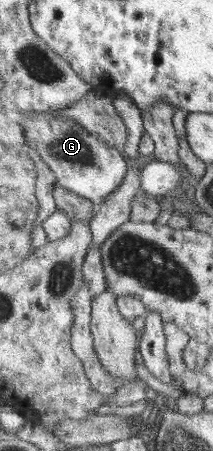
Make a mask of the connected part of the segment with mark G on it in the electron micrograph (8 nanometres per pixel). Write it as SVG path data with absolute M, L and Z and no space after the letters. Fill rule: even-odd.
M56 111L31 115L30 120L19 119L24 124L27 147L34 149L54 172L57 186L67 188L100 206L116 192L116 188L124 184L129 171L122 156L124 151L110 148L84 126L76 124L74 118L70 120L68 116L58 116Z

